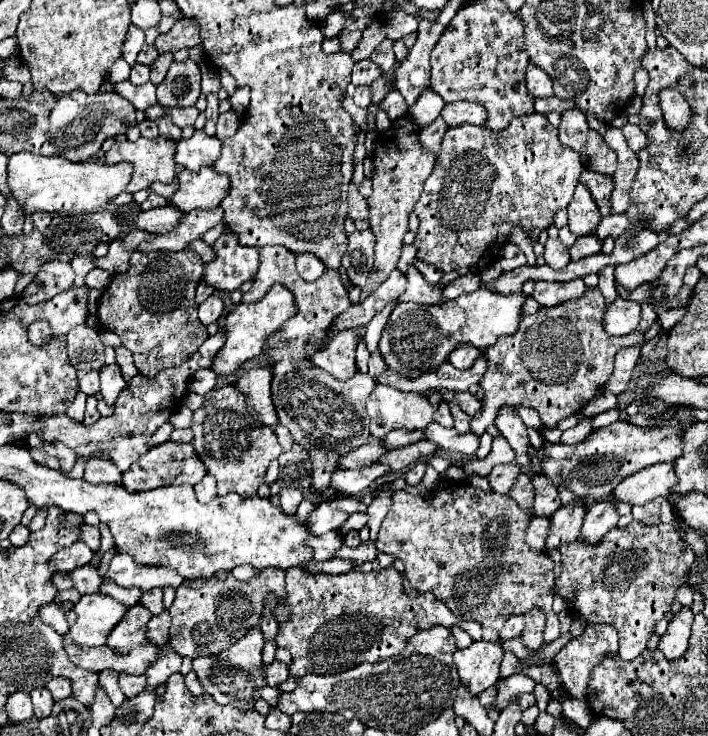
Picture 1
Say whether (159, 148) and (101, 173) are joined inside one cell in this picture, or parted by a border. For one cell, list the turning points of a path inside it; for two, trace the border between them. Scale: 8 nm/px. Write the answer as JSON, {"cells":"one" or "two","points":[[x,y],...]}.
{"cells":"two","points":[[100,159],[111,164],[128,162],[128,165],[133,167],[131,181],[127,184],[125,191]]}

